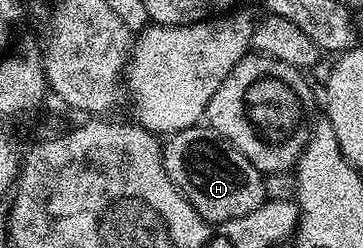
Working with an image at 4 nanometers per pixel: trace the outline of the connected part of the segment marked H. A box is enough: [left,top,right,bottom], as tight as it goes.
[163,127,266,223]

